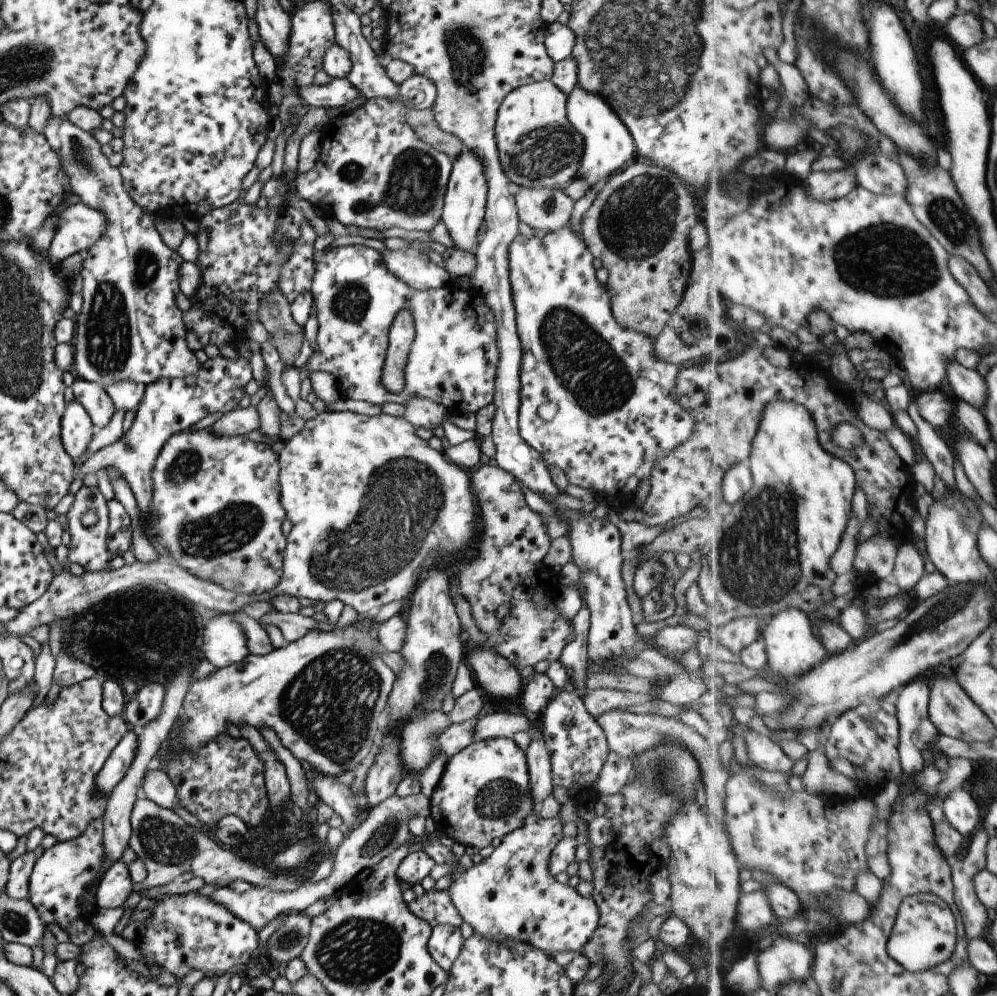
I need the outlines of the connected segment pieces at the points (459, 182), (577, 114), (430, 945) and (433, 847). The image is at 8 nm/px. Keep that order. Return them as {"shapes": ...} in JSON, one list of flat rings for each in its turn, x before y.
{"shapes":[[[463,149,460,156,452,162,439,218,439,221,447,229,456,250,469,253,475,251,478,244,479,228,484,221,485,204,486,185,480,159,477,159,476,155,470,151]],[[576,85,567,94,565,114,569,124,582,139,582,156,575,178,583,180,589,191,592,188,599,190,613,173,625,167,625,162,635,151,633,140,625,124,617,118,617,114,609,108,601,94,593,94,589,90,583,90,581,86]],[[436,926,432,928,426,948,431,959,447,974,458,958,463,942,459,928]],[[537,816,527,820,520,828,502,837,499,846,489,854,488,858,465,869,459,868,458,859,454,859,450,850,442,846,438,839,432,839,433,836,439,836,439,832,434,830,432,834,424,834,419,838,421,849,433,860,434,865,447,864,450,869,448,872,454,873,453,883,446,892,463,923,471,927,473,934,496,942,515,939,521,943,528,943,533,949,551,958,554,954,563,951,573,951,576,955,580,955,597,928,598,909,592,898,579,896,575,888,558,884,549,873,551,852,564,836,561,820,558,817,543,820]]]}

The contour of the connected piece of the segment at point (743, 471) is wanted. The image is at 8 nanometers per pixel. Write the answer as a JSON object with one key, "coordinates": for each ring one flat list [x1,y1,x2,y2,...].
{"coordinates":[[748,461,737,462,727,470,722,483,724,495,724,509,736,504,745,494,748,494,754,486,752,471]]}

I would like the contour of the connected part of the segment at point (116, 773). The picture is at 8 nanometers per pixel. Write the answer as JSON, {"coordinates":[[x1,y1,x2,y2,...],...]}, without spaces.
{"coordinates":[[129,729,123,738,113,748,103,766,99,769,95,778,95,790,103,796,107,796,117,786,117,783,125,776,129,764,135,756,135,744,137,732]]}

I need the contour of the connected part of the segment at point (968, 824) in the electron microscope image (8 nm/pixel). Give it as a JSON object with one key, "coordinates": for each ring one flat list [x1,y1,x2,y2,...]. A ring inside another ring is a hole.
{"coordinates":[[967,786,963,788,951,792,951,795,943,800,941,807,944,814,943,819,965,838,965,842,968,842,979,826,981,812,969,788]]}

